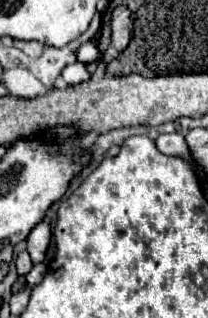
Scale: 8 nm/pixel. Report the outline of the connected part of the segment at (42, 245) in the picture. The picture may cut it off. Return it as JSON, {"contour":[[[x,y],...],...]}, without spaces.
{"contour":[[[46,221],[38,223],[30,231],[26,243],[28,243],[26,251],[30,253],[32,263],[42,263],[44,261],[44,255],[46,255],[46,249],[48,249],[48,243],[50,243],[50,225]]]}

